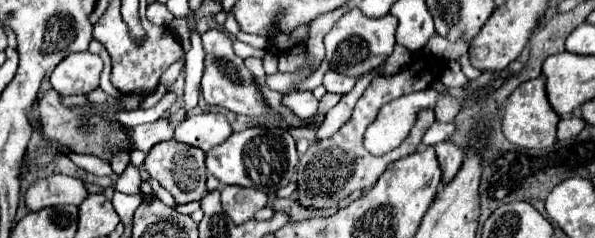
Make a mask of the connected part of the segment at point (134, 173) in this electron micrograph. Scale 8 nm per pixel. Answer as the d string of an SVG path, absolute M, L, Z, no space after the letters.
M130 164L130 166L118 176L114 188L116 188L118 192L124 192L124 194L136 194L136 196L142 196L142 202L152 200L152 198L154 198L152 194L142 194L142 192L140 192L140 184L142 184L142 178L140 178L138 170L134 168L134 164Z

